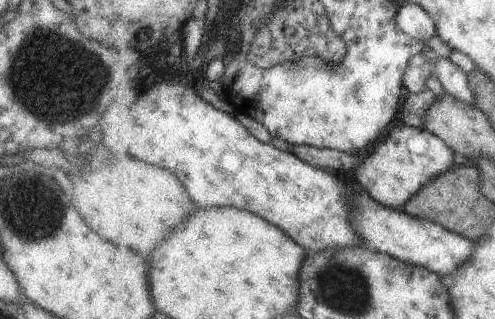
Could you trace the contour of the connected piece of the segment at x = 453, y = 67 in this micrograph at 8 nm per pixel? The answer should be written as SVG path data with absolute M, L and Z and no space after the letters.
M449 57L436 60L436 75L441 80L446 92L472 105L477 105L475 91L470 85L470 74L452 62Z

